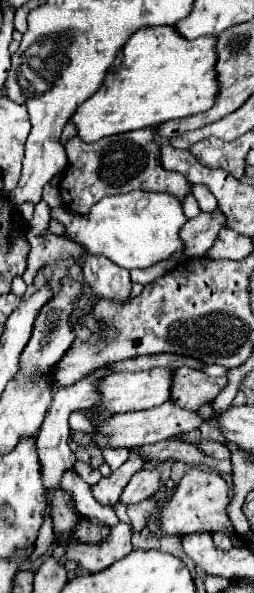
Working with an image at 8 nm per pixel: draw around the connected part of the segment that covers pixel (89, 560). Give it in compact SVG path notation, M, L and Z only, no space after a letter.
M119 524L111 528L109 538L99 546L89 544L71 544L67 550L67 558L77 560L81 568L87 572L101 572L117 560L125 558L133 550L131 546L131 528L127 524Z

